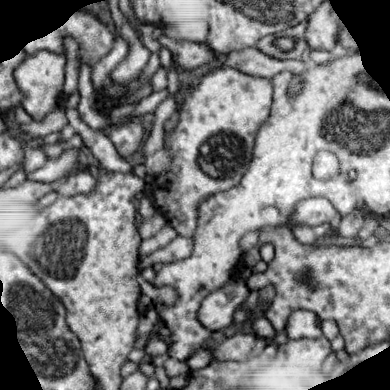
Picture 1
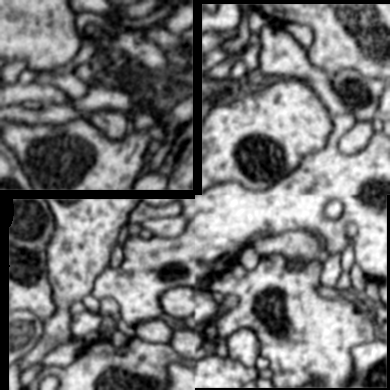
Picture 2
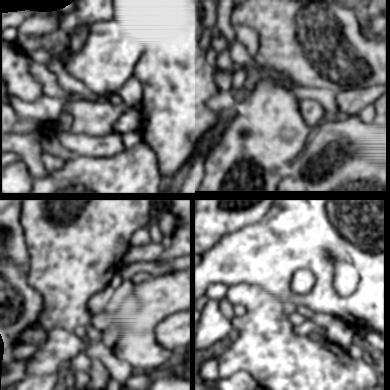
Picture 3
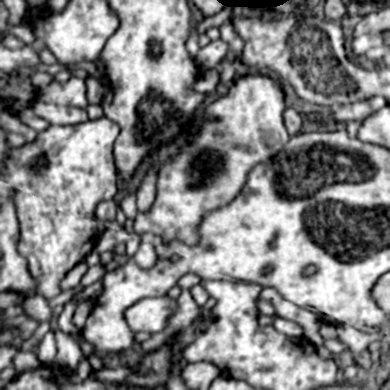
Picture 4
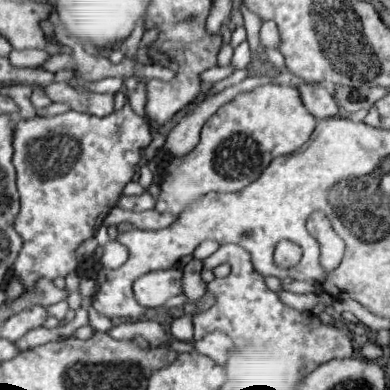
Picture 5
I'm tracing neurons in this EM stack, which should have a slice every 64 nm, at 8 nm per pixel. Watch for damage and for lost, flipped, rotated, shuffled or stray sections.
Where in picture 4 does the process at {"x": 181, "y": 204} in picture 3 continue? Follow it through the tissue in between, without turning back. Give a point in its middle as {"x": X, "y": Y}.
{"x": 145, "y": 198}

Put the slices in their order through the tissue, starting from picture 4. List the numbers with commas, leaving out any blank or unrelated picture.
4, 3, 5, 1, 2

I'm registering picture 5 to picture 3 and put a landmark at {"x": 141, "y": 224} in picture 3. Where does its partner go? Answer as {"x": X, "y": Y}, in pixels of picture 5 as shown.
{"x": 132, "y": 177}

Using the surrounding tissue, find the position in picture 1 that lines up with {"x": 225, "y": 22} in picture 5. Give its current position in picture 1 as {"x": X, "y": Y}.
{"x": 142, "y": 42}

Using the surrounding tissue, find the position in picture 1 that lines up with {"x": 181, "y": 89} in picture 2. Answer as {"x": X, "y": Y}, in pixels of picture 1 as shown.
{"x": 130, "y": 135}

